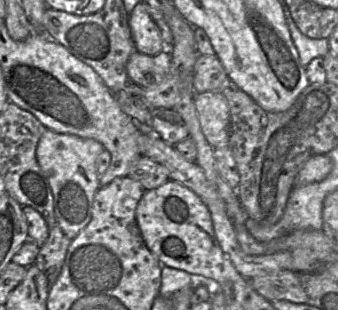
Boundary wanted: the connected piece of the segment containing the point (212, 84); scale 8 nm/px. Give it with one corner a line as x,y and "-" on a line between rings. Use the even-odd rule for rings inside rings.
215,54
198,55
194,65
194,90
202,92
223,92
230,85
221,61

